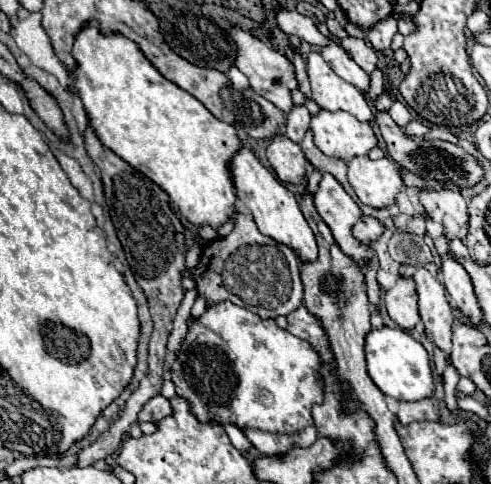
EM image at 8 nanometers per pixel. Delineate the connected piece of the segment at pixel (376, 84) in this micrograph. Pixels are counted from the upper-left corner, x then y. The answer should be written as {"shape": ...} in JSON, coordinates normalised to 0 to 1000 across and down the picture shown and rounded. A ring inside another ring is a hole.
{"shape":[[[762,140],[754,157],[758,157],[754,198],[758,198],[758,207],[766,207],[778,194],[778,186],[782,186],[782,145],[778,140]]]}

